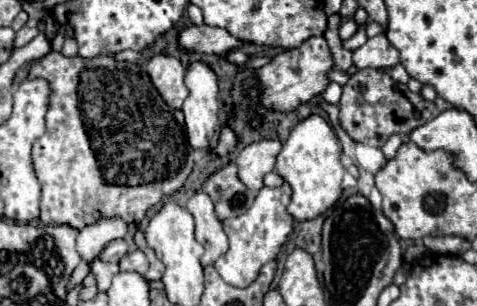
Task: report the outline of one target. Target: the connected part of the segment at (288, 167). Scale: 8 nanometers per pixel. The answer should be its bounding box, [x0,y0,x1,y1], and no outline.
[275,114,345,220]

